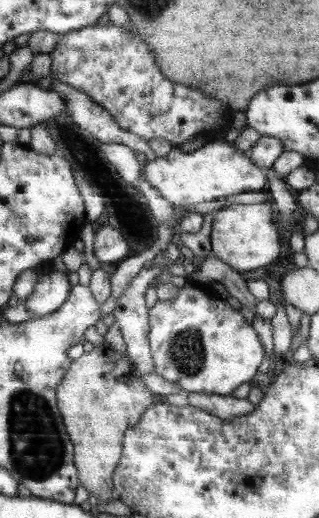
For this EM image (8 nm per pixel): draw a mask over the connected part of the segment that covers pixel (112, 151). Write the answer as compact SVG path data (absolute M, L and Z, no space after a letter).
M101 142L101 152L117 168L119 176L127 184L136 185L141 176L142 165L136 158L135 150L121 143L103 144Z

